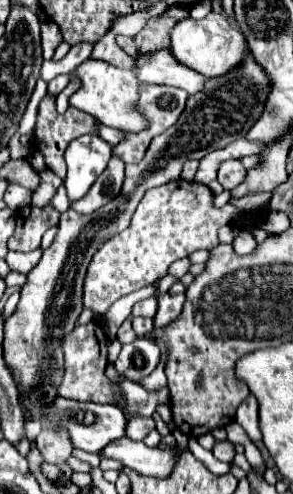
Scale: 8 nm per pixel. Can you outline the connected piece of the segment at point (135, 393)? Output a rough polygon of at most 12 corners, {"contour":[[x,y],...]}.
{"contour":[[122,383],[124,413],[150,417],[168,403],[168,389],[148,393],[136,383]]}

